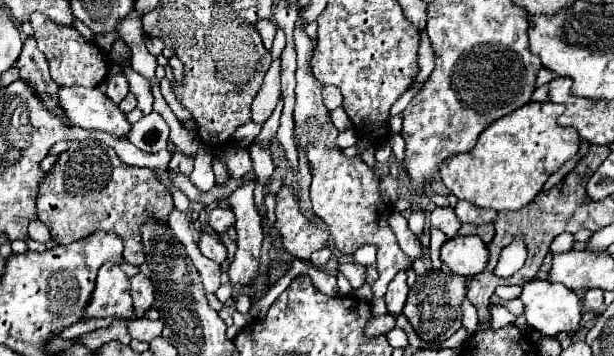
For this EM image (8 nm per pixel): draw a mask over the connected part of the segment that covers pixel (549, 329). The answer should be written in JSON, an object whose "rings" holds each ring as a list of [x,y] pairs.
{"rings":[[[531,280],[531,282],[523,284],[521,300],[525,304],[525,318],[527,318],[529,326],[533,326],[537,332],[541,332],[545,336],[557,336],[561,332],[579,332],[581,330],[581,314],[583,314],[581,298],[575,292],[571,292],[569,288],[565,288],[563,284]]]}

